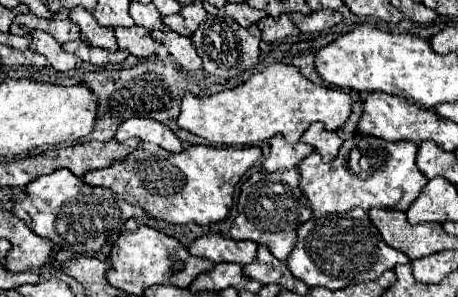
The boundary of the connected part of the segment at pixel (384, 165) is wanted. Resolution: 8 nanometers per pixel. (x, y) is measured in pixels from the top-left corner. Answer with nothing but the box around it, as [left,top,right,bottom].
[298,134,428,218]

